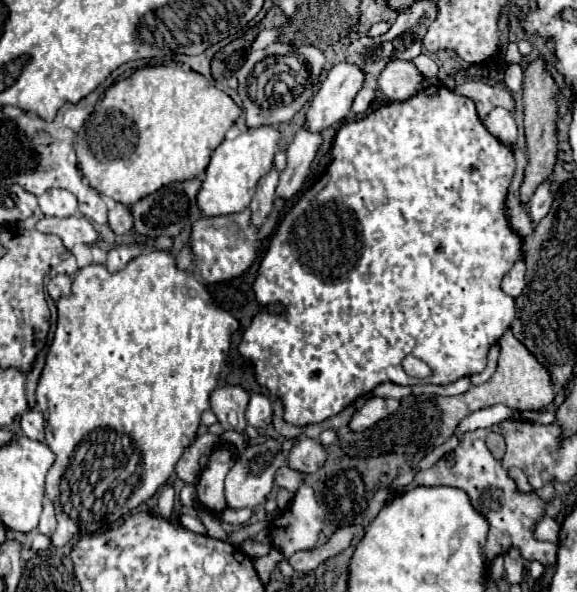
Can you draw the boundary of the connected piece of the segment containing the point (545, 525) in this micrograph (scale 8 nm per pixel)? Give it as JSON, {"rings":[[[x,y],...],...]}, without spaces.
{"rings":[[[543,517],[537,525],[535,525],[535,537],[539,541],[549,541],[549,543],[557,543],[557,533],[559,533],[559,523],[551,517]]]}

